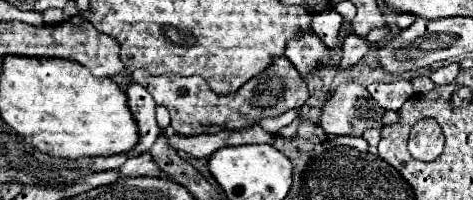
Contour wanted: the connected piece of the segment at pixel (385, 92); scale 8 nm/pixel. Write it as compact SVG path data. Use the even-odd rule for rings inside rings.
M395 81L389 85L383 83L373 83L367 87L369 95L387 111L399 111L401 105L413 95L411 83L409 81Z

